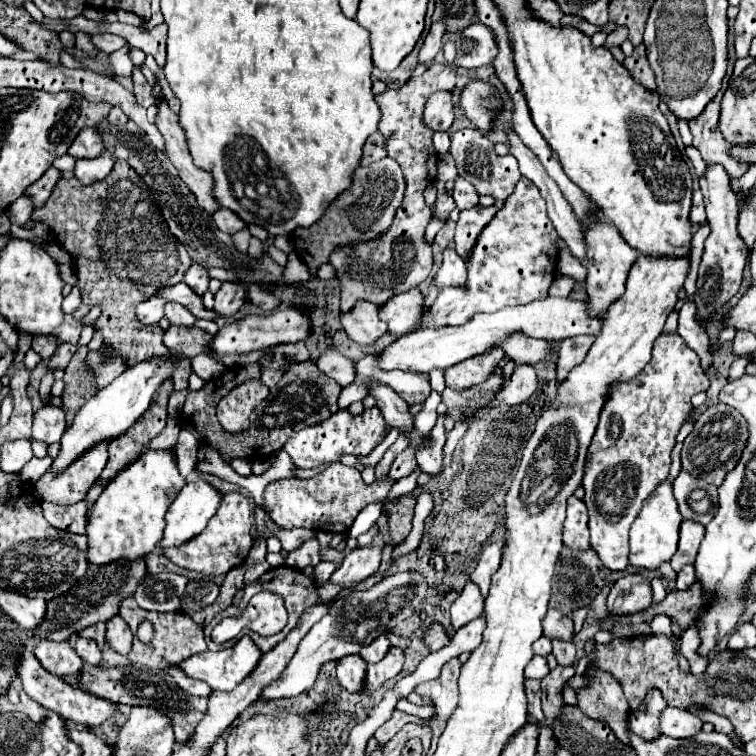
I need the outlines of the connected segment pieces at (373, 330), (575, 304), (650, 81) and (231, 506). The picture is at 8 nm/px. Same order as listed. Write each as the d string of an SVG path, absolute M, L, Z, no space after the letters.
M356 301L356 305L350 311L340 315L340 323L352 341L360 345L370 345L372 341L376 341L386 333L386 323L378 317L378 311L380 311L380 305L372 305L372 301Z
M546 297L540 301L532 301L528 305L518 305L518 307L504 307L500 313L478 313L476 317L468 319L464 325L452 327L448 325L446 329L422 329L410 335L400 337L398 341L390 343L388 349L384 349L380 357L380 367L382 369L402 369L402 371L418 371L418 373L428 373L432 369L448 369L460 361L466 361L470 357L476 357L480 353L486 353L488 349L502 347L502 343L514 335L522 333L528 337L540 337L540 339L554 339L562 341L566 337L574 335L598 335L604 325L604 317L592 317L588 313L588 303L578 301L572 297L566 299L556 299L556 297Z
M644 45L634 47L634 53L624 59L624 67L626 67L626 69L632 73L632 77L636 77L636 81L640 81L646 89L650 89L650 91L656 89L654 73L652 73L652 69L650 69L650 65L648 65L646 47L644 47Z
M228 493L228 495L224 495L220 509L208 521L206 529L200 535L192 537L192 541L186 541L180 547L162 549L162 551L164 551L164 557L168 557L178 567L186 567L186 569L200 571L206 575L226 575L236 565L242 565L248 555L248 551L252 547L250 527L252 527L250 499L242 493Z

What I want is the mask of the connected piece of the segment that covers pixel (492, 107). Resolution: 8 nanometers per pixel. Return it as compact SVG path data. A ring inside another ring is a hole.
M470 79L460 93L460 109L484 133L492 131L502 107L504 101L498 95L498 89L484 79Z

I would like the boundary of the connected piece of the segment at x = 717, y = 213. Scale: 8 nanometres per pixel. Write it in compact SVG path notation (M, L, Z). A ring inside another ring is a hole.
M708 165L704 175L700 177L700 189L704 193L706 203L706 221L710 225L710 235L706 239L706 251L700 263L698 275L698 291L694 303L698 305L698 317L704 321L708 315L716 313L736 291L742 283L742 271L748 261L748 249L736 231L738 221L738 207L736 207L736 193L730 187L730 177L722 165Z

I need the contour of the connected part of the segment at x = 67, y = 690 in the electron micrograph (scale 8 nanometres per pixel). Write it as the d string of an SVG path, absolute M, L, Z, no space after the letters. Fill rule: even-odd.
M24 651L22 653L22 661L18 663L18 679L22 681L24 691L28 693L28 697L36 699L40 705L60 713L64 719L78 723L82 727L98 727L102 725L106 719L112 719L118 713L118 705L112 701L104 701L92 693L86 693L82 689L76 689L72 685L68 685L64 679L60 677L52 677L52 673L48 673L40 661L36 661L32 651Z

